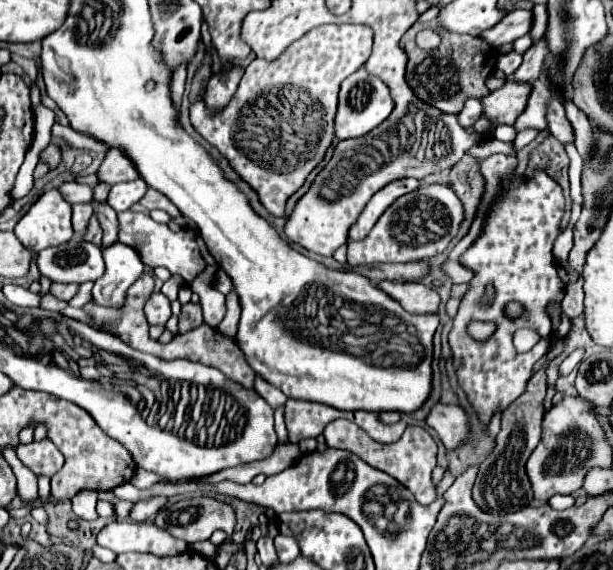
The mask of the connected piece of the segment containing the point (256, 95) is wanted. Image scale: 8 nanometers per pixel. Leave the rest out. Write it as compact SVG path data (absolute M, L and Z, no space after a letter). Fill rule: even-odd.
M321 25L289 45L289 49L277 59L277 65L253 59L247 65L231 103L215 117L207 117L203 101L191 105L191 115L199 115L195 119L195 129L221 151L231 169L257 193L261 205L271 215L283 217L287 197L303 185L309 171L323 159L333 141L333 113L337 111L339 85L369 59L371 41L373 31L365 25Z

